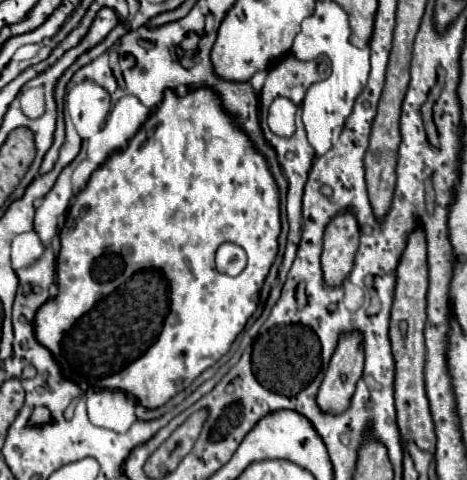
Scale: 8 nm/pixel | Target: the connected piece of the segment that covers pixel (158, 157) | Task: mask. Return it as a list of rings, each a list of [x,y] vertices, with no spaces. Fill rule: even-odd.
[[[207,87],[189,91],[185,97],[177,97],[173,91],[165,91],[161,107],[159,105],[155,107],[155,111],[149,115],[149,119],[137,131],[137,135],[129,141],[129,145],[123,151],[111,155],[91,175],[87,187],[75,197],[59,235],[61,249],[57,257],[57,295],[47,303],[43,303],[39,307],[39,313],[35,313],[35,337],[45,349],[51,351],[57,365],[63,369],[61,373],[65,379],[77,383],[77,375],[79,375],[79,379],[85,381],[87,387],[91,389],[123,391],[135,397],[135,401],[145,409],[157,409],[165,405],[173,395],[187,389],[205,369],[217,363],[229,351],[235,337],[243,331],[247,319],[257,309],[263,281],[277,255],[279,231],[281,231],[279,189],[275,185],[273,175],[269,173],[267,161],[261,153],[255,151],[253,143],[239,129],[235,119],[223,111],[217,93],[213,93]],[[225,241],[243,247],[247,253],[247,267],[237,277],[223,275],[215,269],[215,251]]]

